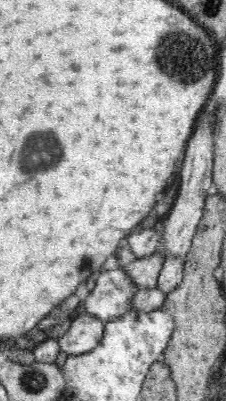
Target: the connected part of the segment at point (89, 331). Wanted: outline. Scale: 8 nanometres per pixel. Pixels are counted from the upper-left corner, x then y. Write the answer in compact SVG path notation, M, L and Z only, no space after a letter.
M88 313L71 315L71 324L67 332L57 340L60 351L69 355L82 355L88 352L102 339L105 323L98 317Z

